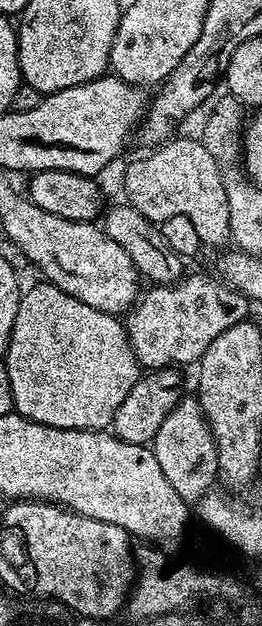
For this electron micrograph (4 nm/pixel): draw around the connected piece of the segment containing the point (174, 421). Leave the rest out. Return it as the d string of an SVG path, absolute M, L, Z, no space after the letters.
M182 397L167 420L159 424L159 432L155 432L151 449L155 452L155 460L159 460L159 468L163 468L163 476L167 476L171 483L171 488L175 488L175 492L179 492L179 496L183 496L190 504L200 503L216 487L213 485L219 482L217 442L196 397Z

